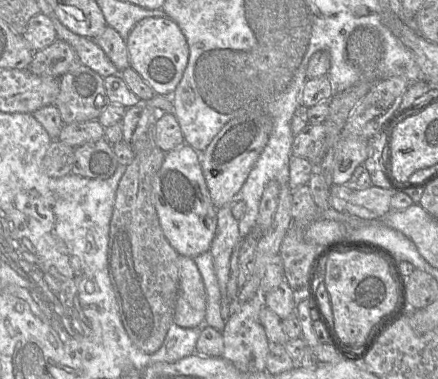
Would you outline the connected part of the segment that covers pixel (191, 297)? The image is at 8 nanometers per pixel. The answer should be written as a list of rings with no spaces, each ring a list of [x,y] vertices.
[[[179,255],[179,292],[173,320],[183,328],[205,323],[207,294],[201,274],[193,258]]]

